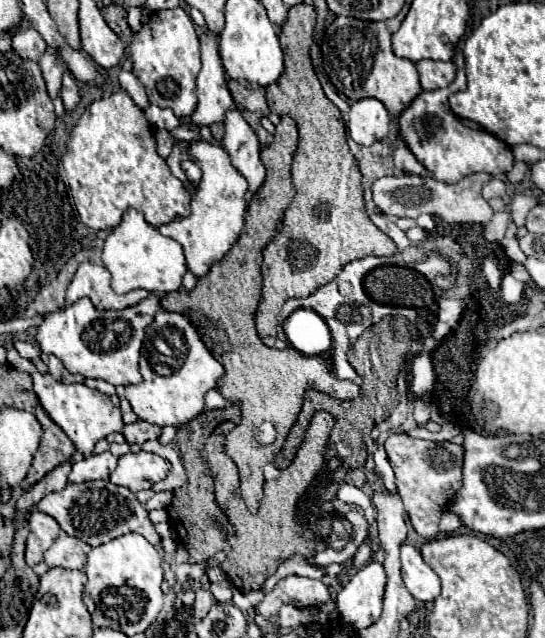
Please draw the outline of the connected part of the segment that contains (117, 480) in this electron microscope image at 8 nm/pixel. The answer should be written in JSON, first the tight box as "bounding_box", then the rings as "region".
{"bounding_box":[111,451,171,493],"region":[[[145,451],[127,453],[119,457],[119,465],[111,473],[111,481],[115,485],[127,487],[129,491],[137,493],[165,479],[169,471],[171,471],[171,463],[155,453],[145,453]]]}

